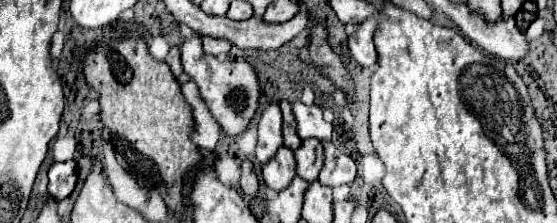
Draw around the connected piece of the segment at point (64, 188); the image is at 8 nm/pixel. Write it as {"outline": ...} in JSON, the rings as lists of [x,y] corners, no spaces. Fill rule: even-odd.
{"outline":[[[55,162],[49,168],[49,194],[55,200],[65,200],[77,184],[77,162]]]}

